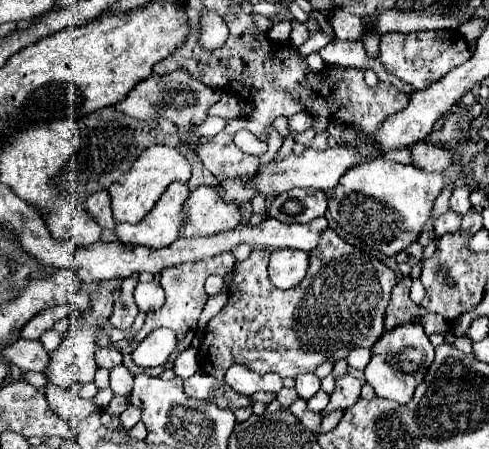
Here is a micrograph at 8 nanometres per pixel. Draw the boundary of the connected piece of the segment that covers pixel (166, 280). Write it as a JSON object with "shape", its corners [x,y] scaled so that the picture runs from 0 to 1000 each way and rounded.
{"shape":[[[458,563],[450,572],[438,572],[438,577],[421,577],[421,581],[397,581],[397,586],[376,586],[376,590],[364,590],[364,595],[335,595],[331,599],[331,621],[327,621],[327,635],[339,653],[339,670],[327,688],[319,693],[307,693],[299,702],[299,719],[290,724],[290,737],[274,751],[266,777],[249,777],[249,791],[254,791],[254,817],[262,817],[270,826],[270,835],[282,831],[282,813],[270,804],[270,782],[282,773],[282,764],[315,733],[327,733],[327,728],[348,728],[356,742],[360,742],[360,755],[364,755],[364,768],[350,788],[352,795],[360,797],[376,777],[389,773],[389,759],[401,742],[401,728],[405,728],[405,706],[421,679],[421,648],[417,648],[417,626],[425,612],[434,608],[466,608],[479,590],[479,572],[470,563]]]}

